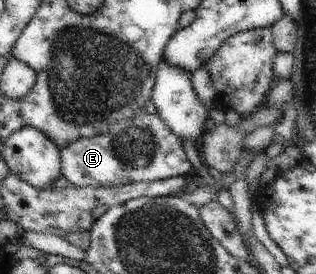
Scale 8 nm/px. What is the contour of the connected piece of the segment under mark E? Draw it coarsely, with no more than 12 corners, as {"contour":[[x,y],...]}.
{"contour":[[141,109],[61,150],[61,176],[110,188],[190,173],[180,140]]}

